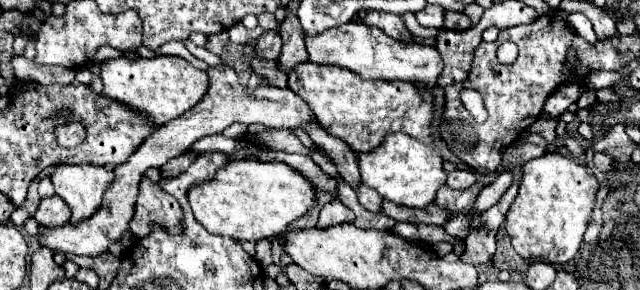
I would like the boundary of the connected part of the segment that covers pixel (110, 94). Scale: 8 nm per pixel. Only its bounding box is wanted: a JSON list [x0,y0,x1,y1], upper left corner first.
[101,56,209,126]

